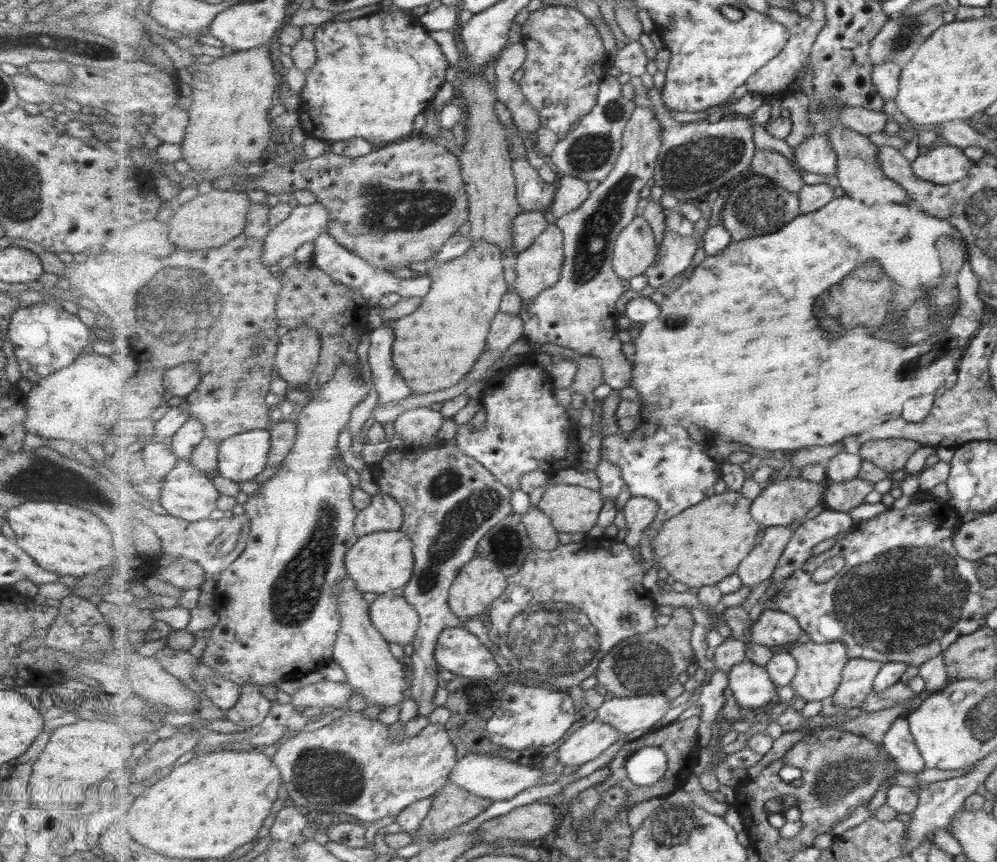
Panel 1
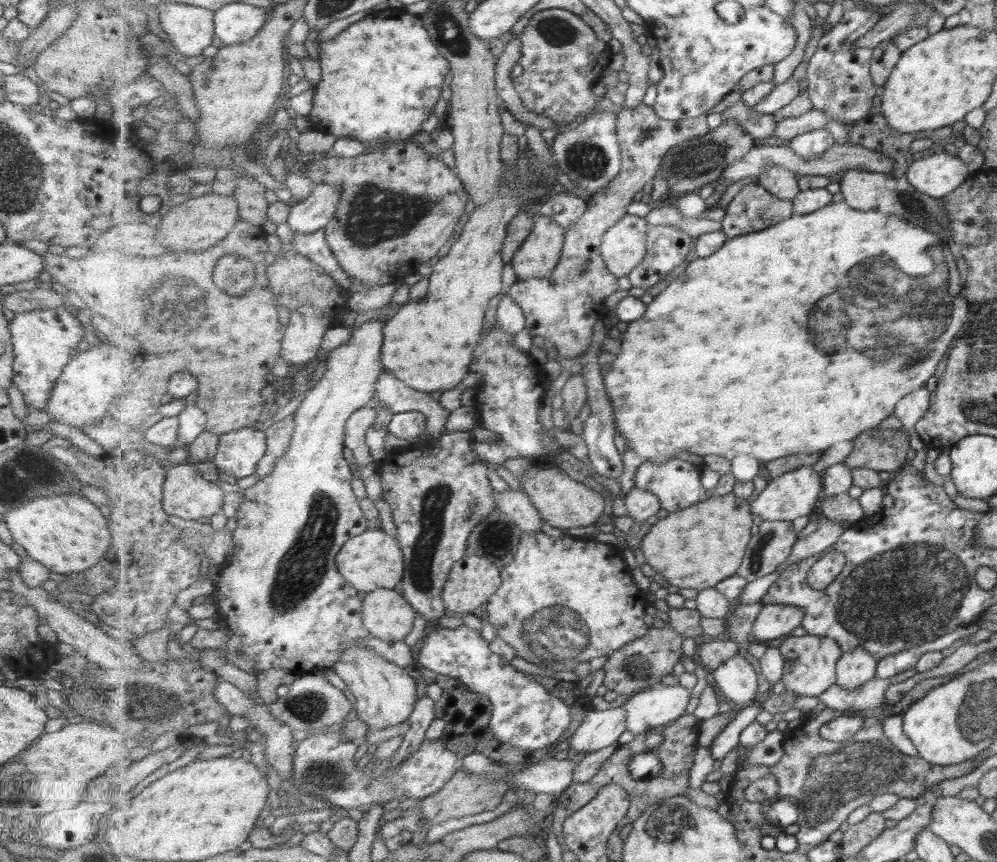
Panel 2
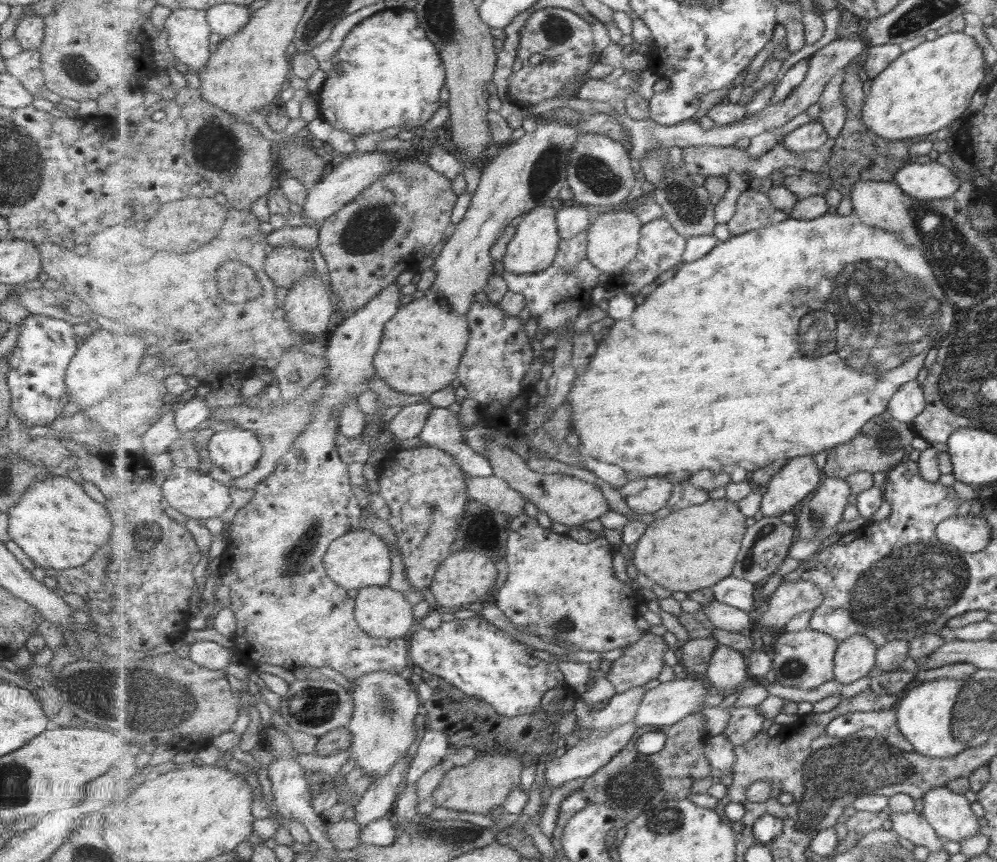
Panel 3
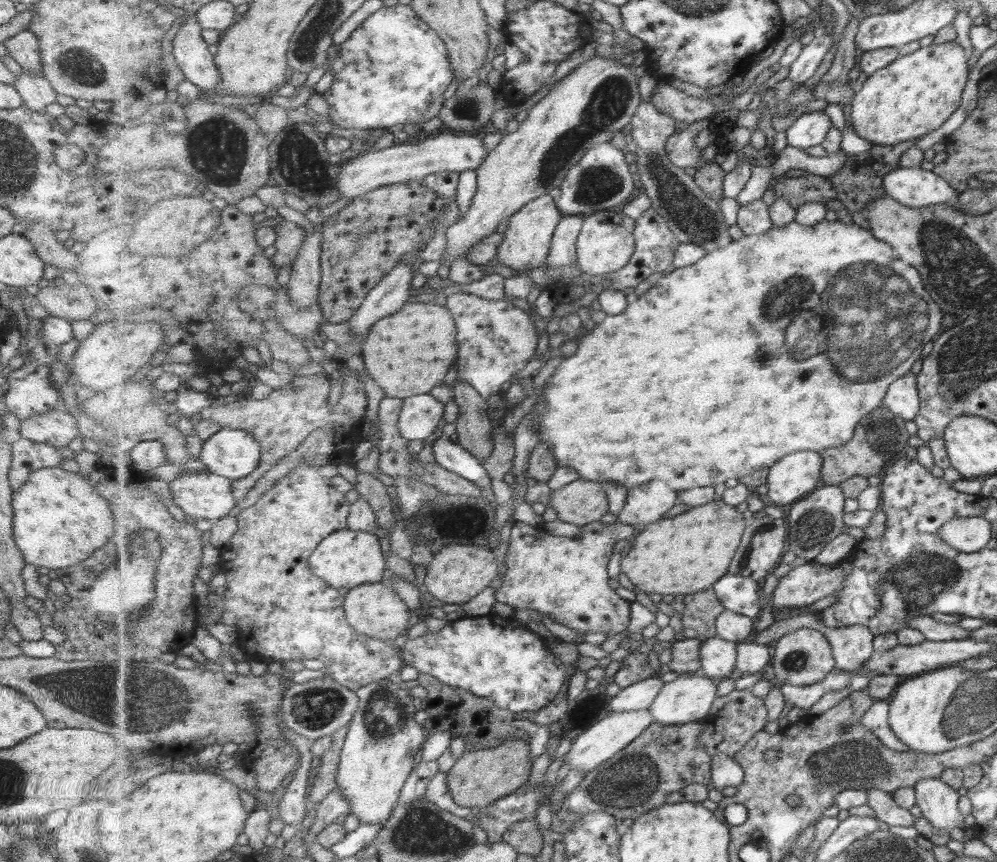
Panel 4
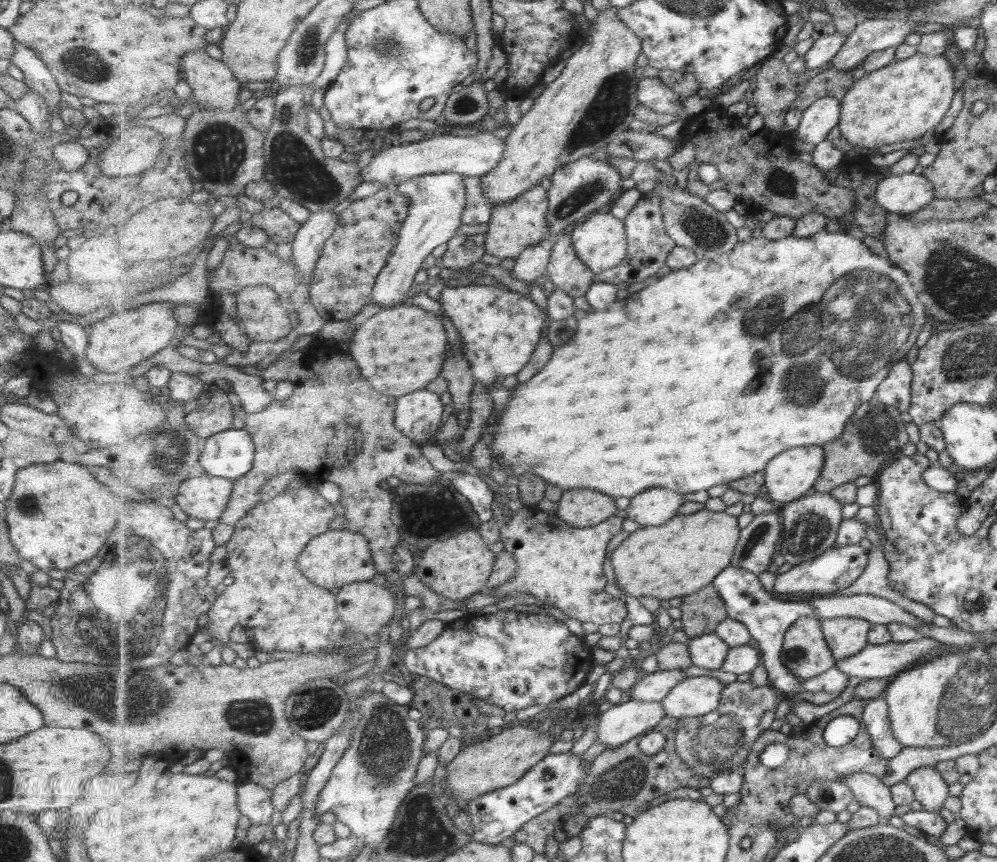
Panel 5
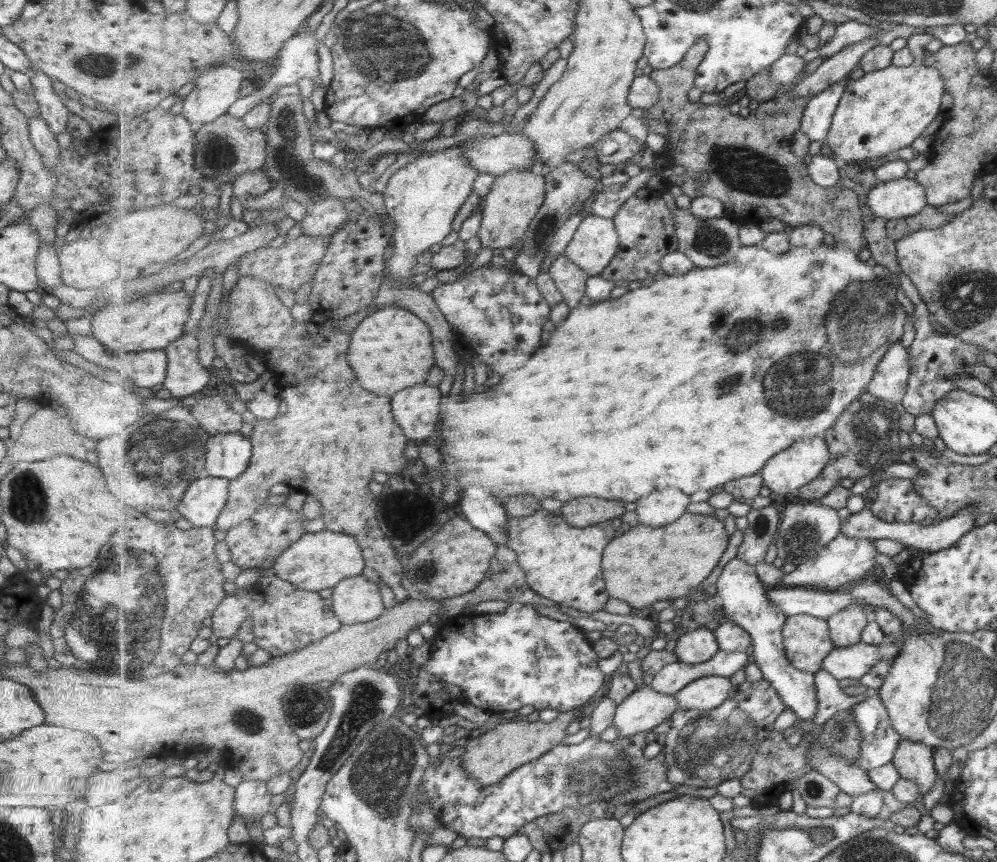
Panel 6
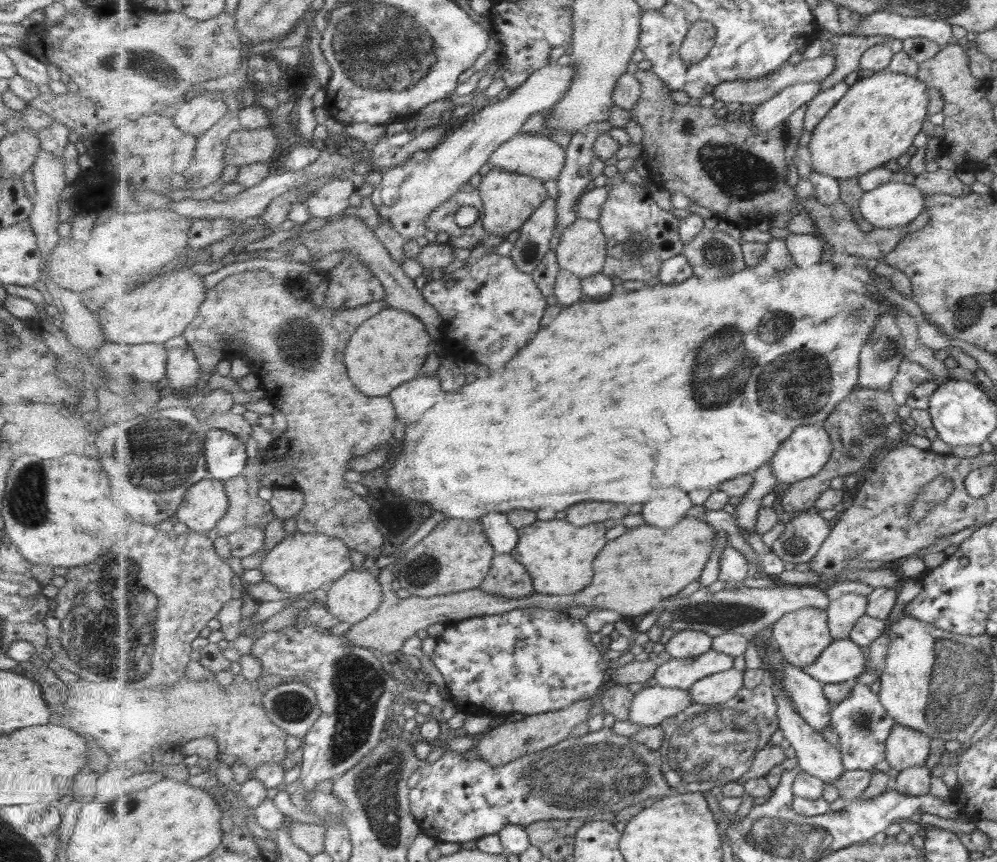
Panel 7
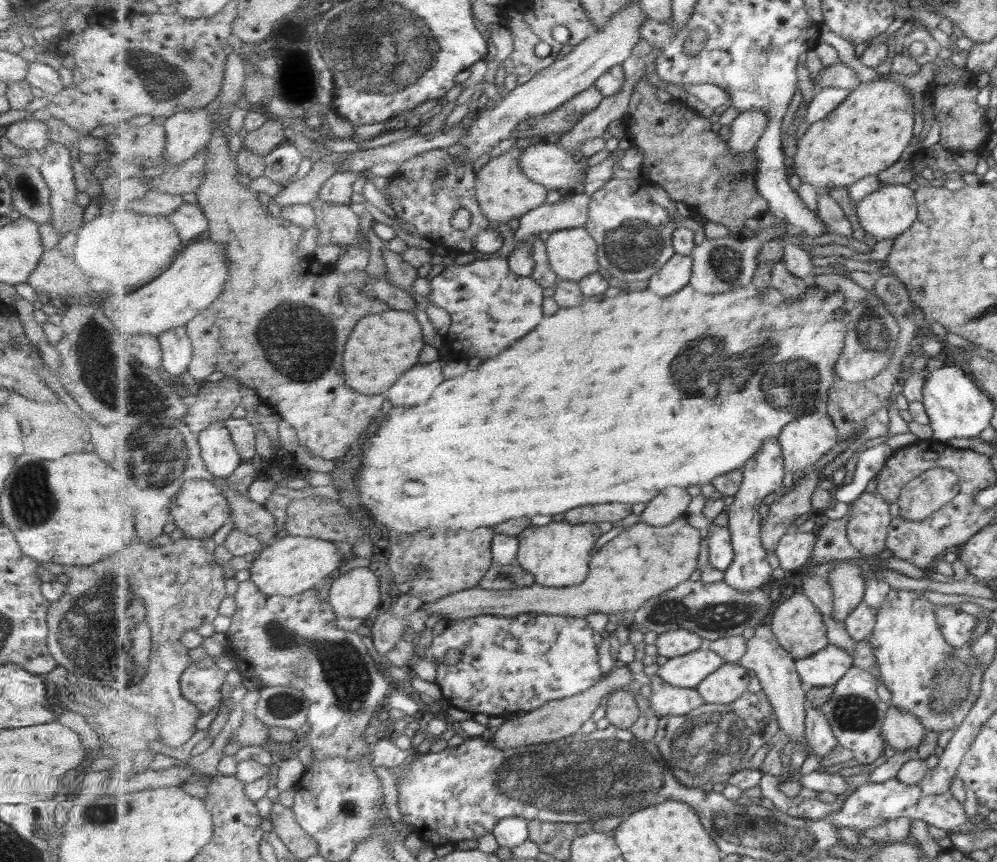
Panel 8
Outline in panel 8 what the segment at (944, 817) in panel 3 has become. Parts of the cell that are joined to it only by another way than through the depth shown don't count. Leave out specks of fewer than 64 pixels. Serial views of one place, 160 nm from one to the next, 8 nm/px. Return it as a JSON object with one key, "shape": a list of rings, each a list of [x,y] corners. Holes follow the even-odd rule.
{"shape":[[[891,704],[883,723],[883,734],[887,744],[895,751],[915,750],[925,736],[925,727],[906,710]]]}

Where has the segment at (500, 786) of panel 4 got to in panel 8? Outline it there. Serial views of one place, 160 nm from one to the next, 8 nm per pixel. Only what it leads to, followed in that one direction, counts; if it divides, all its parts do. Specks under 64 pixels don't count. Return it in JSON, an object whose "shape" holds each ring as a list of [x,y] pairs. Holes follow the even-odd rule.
{"shape":[[[626,666],[611,671],[608,675],[592,686],[585,692],[567,697],[558,701],[549,701],[538,709],[529,711],[518,719],[506,718],[505,721],[497,728],[491,742],[502,749],[519,748],[525,745],[536,745],[551,741],[558,741],[563,737],[576,735],[581,730],[581,726],[592,720],[594,712],[601,706],[601,698],[605,694],[611,695],[614,691],[627,689],[631,685],[633,674]]]}

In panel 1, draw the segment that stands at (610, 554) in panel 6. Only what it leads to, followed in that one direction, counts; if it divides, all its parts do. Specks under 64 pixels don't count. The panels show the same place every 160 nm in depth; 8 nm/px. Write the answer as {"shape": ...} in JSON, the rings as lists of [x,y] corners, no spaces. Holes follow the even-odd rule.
{"shape":[[[725,490],[670,518],[654,538],[654,556],[676,581],[700,589],[715,586],[735,574],[759,542],[762,533],[752,514],[753,500]]]}

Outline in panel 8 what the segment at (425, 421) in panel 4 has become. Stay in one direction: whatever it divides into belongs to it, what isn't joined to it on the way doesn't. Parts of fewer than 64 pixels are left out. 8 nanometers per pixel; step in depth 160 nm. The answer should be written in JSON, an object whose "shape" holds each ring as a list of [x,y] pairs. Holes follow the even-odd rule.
{"shape":[[[437,361],[415,366],[395,382],[389,390],[389,400],[397,406],[421,406],[433,396],[435,388],[443,382],[443,363]]]}

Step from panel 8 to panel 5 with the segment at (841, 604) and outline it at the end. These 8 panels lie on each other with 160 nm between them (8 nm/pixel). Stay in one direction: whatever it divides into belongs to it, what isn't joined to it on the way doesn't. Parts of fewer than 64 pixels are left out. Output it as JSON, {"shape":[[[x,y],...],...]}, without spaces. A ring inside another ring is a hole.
{"shape":[[[859,617],[823,619],[822,631],[837,660],[859,654],[870,643],[870,622]]]}

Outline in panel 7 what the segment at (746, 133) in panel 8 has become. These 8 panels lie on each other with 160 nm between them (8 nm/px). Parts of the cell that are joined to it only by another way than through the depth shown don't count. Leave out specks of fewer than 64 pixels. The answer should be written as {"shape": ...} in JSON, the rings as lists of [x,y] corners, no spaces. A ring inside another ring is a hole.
{"shape":[[[815,82],[800,83],[785,88],[769,100],[757,105],[750,122],[754,122],[754,126],[760,130],[773,130],[781,122],[786,122],[797,108],[801,108],[803,104],[807,105],[824,89],[824,83]]]}

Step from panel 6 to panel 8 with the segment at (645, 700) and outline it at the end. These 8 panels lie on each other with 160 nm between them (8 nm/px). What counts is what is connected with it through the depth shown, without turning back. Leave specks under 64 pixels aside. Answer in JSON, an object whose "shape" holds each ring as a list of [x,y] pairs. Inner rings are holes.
{"shape":[[[658,674],[649,678],[651,688],[647,698],[651,714],[664,716],[685,716],[706,702],[697,689],[681,688],[665,682]]]}

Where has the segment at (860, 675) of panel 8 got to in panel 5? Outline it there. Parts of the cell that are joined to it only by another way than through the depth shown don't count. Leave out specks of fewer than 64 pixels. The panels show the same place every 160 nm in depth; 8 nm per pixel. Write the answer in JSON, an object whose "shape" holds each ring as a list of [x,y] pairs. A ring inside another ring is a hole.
{"shape":[[[885,697],[870,699],[866,706],[863,722],[867,725],[870,737],[879,756],[891,760],[906,748],[894,735],[890,719],[890,709]]]}

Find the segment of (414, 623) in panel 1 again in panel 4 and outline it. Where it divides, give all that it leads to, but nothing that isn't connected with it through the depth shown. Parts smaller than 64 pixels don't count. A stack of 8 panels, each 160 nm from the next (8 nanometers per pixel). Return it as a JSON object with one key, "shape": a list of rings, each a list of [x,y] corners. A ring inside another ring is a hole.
{"shape":[[[371,583],[352,588],[345,595],[345,612],[347,622],[355,630],[384,641],[399,641],[403,639],[402,632],[414,622],[413,612],[395,592],[392,586],[385,583]]]}

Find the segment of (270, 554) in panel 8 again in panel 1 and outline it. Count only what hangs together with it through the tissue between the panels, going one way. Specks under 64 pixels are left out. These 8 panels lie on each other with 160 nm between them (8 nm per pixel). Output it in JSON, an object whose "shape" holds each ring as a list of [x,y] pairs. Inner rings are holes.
{"shape":[[[401,529],[379,531],[362,536],[350,548],[346,556],[348,576],[358,583],[358,589],[377,595],[391,593],[395,588],[405,586],[414,577],[414,542]]]}

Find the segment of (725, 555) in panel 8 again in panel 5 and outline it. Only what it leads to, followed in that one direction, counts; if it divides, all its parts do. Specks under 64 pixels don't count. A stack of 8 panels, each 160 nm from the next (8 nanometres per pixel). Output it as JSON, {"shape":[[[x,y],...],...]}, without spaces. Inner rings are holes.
{"shape":[[[733,565],[719,573],[713,585],[725,601],[728,616],[745,624],[757,641],[757,646],[762,653],[762,664],[767,669],[768,679],[771,680],[775,690],[787,699],[804,691],[802,685],[804,680],[796,677],[781,660],[782,649],[787,629],[790,629],[801,617],[818,617],[818,610],[812,604],[800,602],[799,599],[785,601],[775,598],[773,594],[765,590],[755,573]]]}

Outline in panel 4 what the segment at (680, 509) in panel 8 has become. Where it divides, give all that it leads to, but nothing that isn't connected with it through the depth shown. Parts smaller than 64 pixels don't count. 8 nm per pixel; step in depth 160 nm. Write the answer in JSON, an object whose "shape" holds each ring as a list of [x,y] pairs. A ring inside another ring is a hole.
{"shape":[[[663,480],[628,489],[626,505],[617,515],[617,521],[626,525],[644,525],[665,518],[677,503],[678,491],[669,488]]]}

